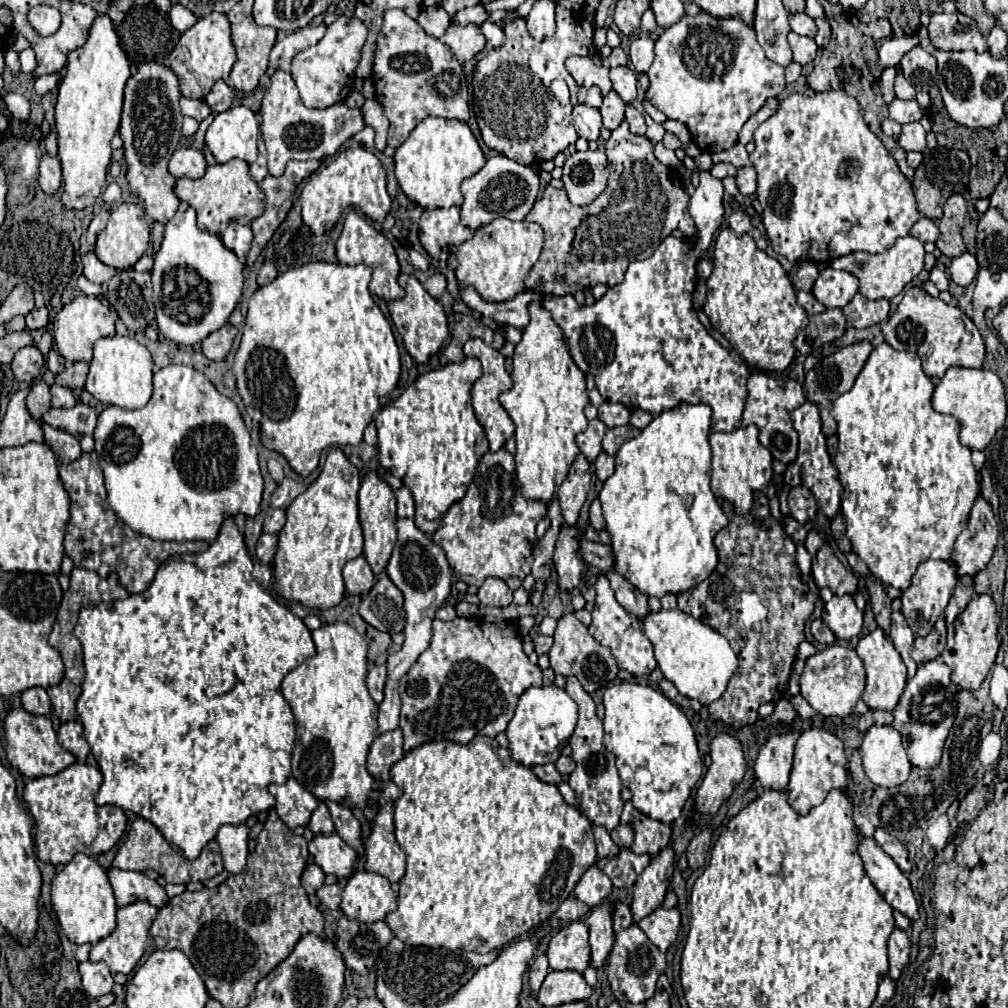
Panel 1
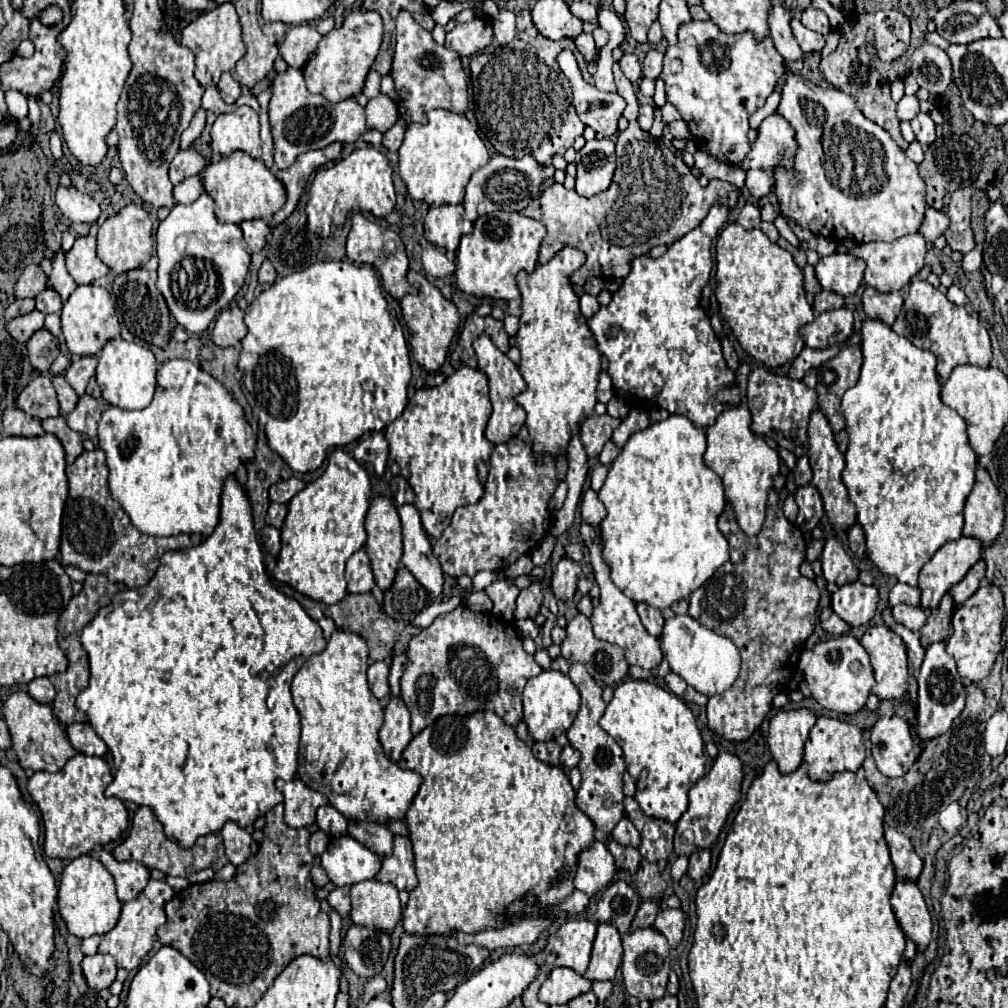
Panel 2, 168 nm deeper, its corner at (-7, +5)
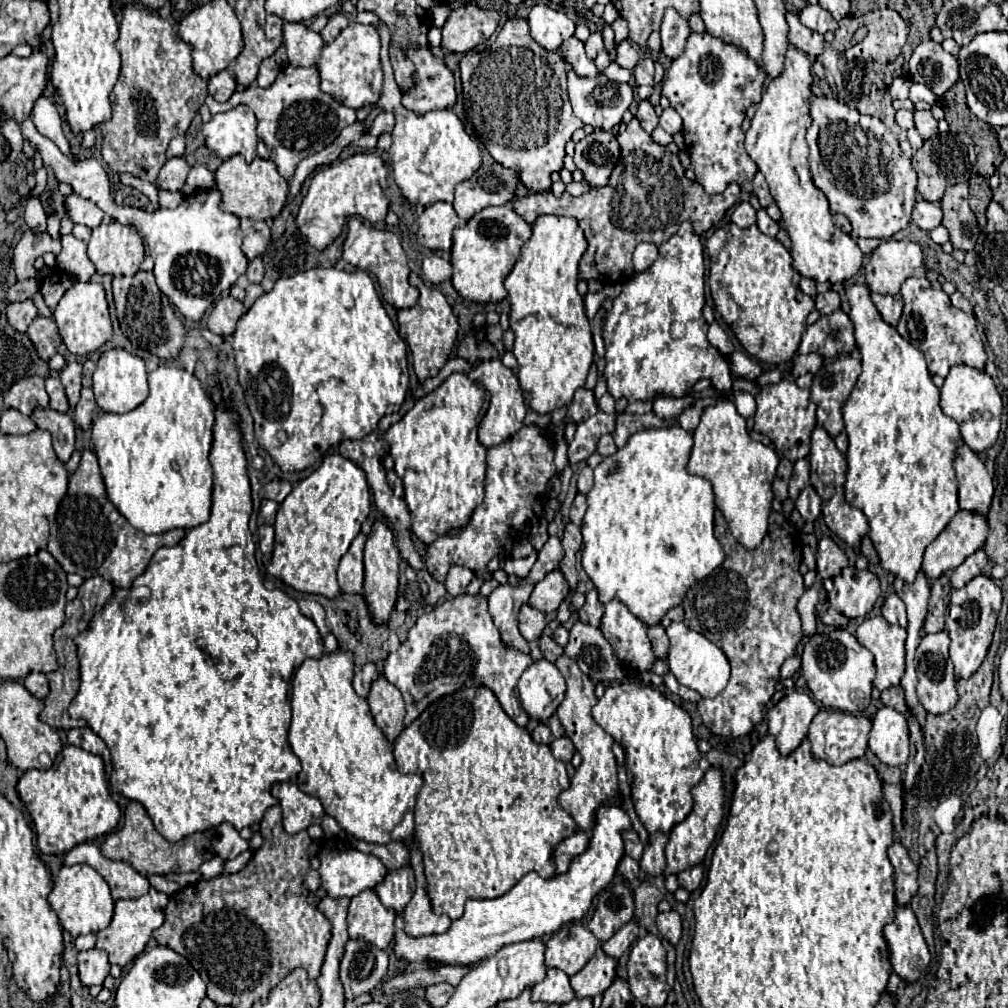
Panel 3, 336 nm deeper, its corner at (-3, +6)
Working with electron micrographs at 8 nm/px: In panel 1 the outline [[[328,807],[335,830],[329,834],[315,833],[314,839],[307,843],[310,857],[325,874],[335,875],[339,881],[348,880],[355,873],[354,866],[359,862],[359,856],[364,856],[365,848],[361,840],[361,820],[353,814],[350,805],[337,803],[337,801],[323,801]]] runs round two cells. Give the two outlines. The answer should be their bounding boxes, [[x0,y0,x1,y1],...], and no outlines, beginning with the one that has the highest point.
[[323,800,365,856],[307,830,359,882]]

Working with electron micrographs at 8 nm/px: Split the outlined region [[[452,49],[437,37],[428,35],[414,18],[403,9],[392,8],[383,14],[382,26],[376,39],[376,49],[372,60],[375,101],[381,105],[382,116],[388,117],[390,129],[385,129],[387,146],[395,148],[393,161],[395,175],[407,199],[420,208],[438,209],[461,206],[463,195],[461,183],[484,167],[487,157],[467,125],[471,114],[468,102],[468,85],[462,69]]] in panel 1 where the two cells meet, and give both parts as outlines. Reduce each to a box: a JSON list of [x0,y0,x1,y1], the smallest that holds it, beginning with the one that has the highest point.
[[372,8,471,148],[392,116,487,209]]

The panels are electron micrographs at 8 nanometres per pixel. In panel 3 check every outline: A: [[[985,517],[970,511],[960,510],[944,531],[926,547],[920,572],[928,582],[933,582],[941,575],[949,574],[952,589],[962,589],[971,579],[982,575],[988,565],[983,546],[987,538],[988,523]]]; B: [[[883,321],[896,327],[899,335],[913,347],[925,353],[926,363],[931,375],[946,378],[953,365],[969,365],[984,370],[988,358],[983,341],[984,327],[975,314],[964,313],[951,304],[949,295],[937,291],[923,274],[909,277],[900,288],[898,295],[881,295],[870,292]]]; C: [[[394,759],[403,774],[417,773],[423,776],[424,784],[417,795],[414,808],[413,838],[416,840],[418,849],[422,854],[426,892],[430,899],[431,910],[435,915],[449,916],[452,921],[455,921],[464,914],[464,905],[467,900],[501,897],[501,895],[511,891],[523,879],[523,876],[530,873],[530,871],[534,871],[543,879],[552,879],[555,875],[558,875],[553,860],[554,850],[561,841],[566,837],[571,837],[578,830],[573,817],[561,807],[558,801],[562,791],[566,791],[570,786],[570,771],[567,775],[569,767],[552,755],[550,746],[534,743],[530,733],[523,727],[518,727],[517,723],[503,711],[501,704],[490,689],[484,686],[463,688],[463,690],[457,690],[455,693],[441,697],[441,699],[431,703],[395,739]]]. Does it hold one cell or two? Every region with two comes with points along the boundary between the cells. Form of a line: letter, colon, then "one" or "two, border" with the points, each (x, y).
A: two, border (981, 548), (967, 556), (948, 573)
B: two, border (900, 294), (902, 308), (896, 326)
C: one

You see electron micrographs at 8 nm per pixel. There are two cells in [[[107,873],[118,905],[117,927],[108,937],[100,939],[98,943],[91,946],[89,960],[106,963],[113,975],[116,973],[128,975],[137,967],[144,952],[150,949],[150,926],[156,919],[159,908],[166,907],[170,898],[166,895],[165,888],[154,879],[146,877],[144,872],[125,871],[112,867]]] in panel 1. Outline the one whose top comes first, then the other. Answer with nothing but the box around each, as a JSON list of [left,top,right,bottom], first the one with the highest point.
[[107,867,170,908],[89,901,159,974]]

